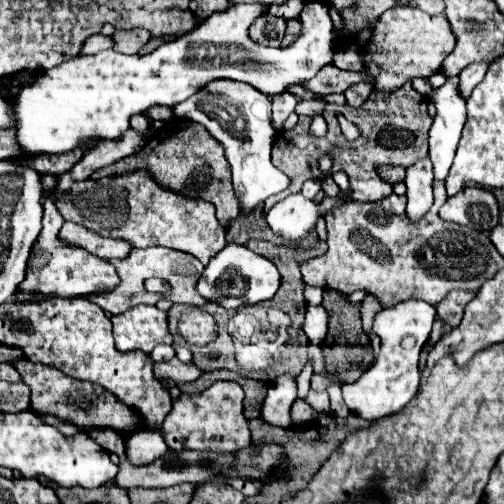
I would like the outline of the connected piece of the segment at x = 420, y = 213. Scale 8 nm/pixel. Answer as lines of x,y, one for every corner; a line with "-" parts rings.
428,157
418,159
414,165
410,165
406,169
406,197
408,197
408,205
406,205
406,215
410,223
416,223
424,217
424,213
428,213
428,209
434,203
434,195
432,195
432,161

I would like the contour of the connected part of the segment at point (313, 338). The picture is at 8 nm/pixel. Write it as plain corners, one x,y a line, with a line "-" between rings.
310,305
304,321
304,331
312,345
320,345
328,333
328,321
330,315
324,305

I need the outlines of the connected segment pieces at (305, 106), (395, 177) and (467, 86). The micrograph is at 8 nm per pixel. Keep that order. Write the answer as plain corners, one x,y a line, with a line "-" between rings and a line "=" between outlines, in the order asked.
300,99
295,112
298,116
309,116
315,115
316,113
322,113
324,110
324,104
317,101
308,101
=
382,167
380,173
382,173
382,177
386,177
392,185
396,185
398,181
404,179
404,169
402,169
402,167
=
472,63
468,65
458,77
460,77
460,85
458,85
458,91
462,97
468,97
472,93
472,89
484,79
484,73
488,69
490,63

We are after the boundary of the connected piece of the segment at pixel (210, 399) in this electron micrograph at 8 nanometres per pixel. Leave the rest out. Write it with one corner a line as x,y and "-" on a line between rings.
216,381
202,393
182,393
172,405
172,413
162,423
162,435
170,449
194,449
194,451
214,451
214,453
234,453
250,445
248,423
242,415
244,391
236,381

